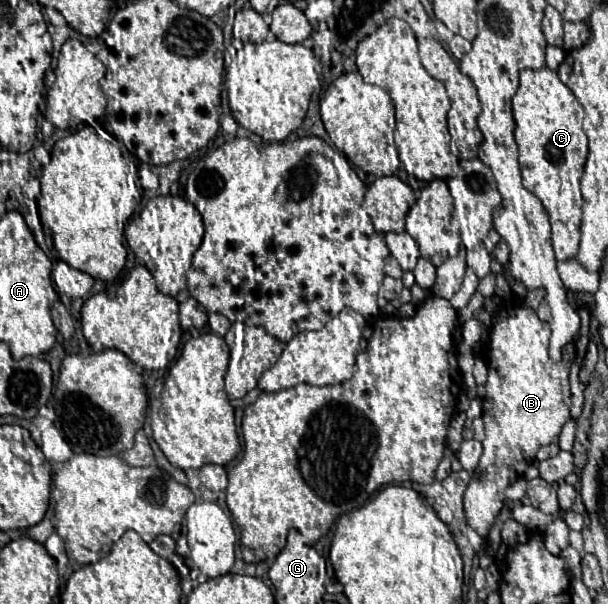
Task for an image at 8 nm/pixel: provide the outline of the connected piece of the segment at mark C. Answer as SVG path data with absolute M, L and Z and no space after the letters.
M544 67L520 71L520 87L512 97L512 115L516 125L514 137L520 149L522 183L542 201L550 215L554 255L558 261L576 257L582 207L580 175L588 157L588 137L582 129L584 111L570 89L560 83L558 75Z

